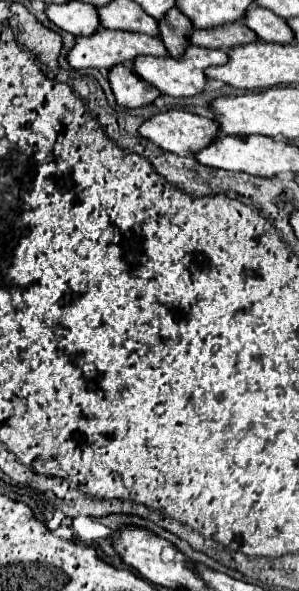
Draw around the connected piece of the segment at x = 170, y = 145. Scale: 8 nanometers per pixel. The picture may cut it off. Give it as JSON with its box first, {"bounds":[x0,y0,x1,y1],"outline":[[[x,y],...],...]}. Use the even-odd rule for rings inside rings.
{"bounds":[138,110,218,154],"outline":[[[166,110],[142,122],[138,132],[150,142],[162,146],[162,150],[174,154],[194,154],[216,138],[218,124],[186,110]]]}

